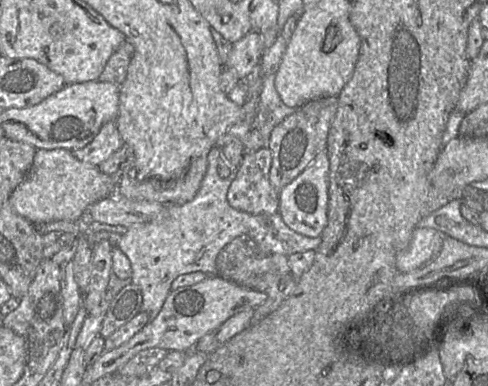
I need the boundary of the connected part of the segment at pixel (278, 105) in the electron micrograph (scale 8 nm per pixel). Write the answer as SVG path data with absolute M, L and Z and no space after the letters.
M275 74L266 75L263 77L258 110L252 128L260 131L267 146L273 128L296 110L297 108L288 107L282 102L275 87Z

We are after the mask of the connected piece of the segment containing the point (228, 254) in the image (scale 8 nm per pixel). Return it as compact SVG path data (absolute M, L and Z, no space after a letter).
M242 235L231 241L217 256L217 275L245 288L253 288L259 278L266 274L289 274L288 256L272 254L268 256L258 256L256 242L247 235Z

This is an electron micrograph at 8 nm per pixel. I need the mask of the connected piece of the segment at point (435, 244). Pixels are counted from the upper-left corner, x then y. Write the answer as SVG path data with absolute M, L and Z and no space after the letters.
M416 227L409 245L396 255L398 271L411 272L430 263L441 251L447 237L432 228Z

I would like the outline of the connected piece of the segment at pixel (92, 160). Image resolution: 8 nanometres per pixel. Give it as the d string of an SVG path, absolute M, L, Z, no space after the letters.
M115 120L105 123L95 138L85 147L73 151L74 156L94 166L99 166L107 160L114 152L118 151L124 141L118 131Z

